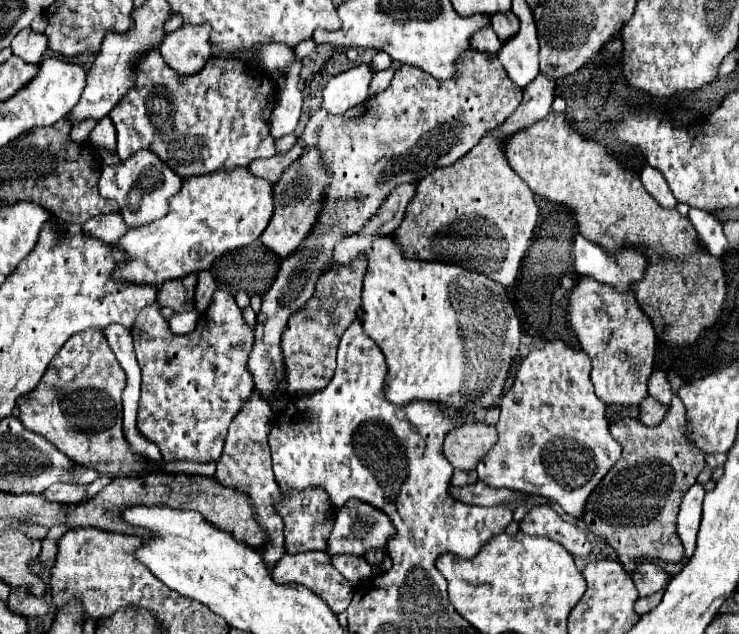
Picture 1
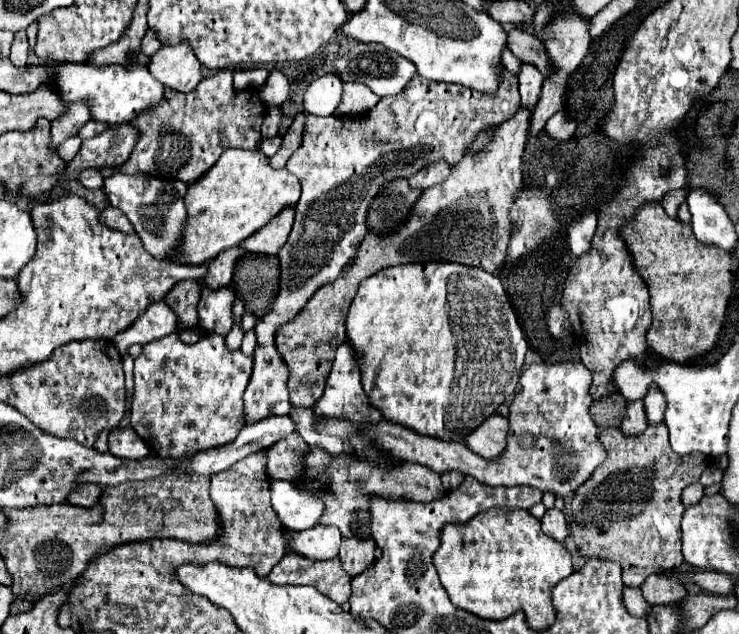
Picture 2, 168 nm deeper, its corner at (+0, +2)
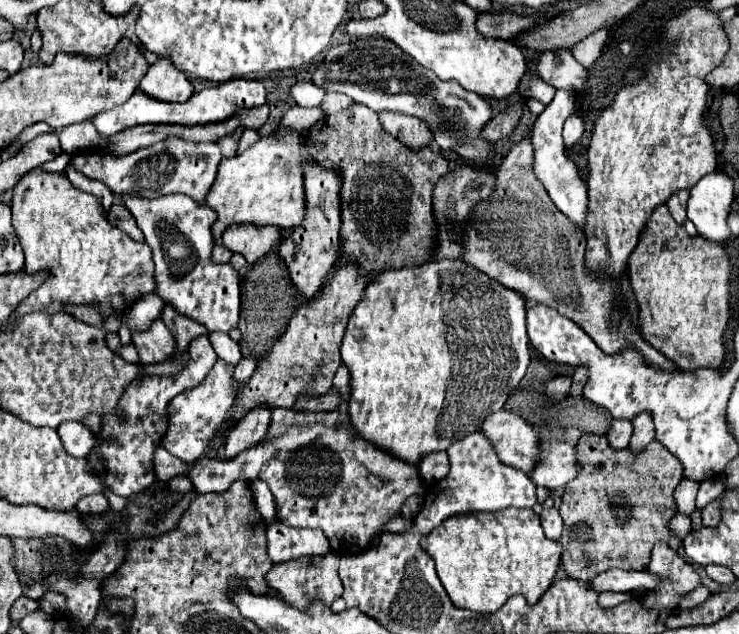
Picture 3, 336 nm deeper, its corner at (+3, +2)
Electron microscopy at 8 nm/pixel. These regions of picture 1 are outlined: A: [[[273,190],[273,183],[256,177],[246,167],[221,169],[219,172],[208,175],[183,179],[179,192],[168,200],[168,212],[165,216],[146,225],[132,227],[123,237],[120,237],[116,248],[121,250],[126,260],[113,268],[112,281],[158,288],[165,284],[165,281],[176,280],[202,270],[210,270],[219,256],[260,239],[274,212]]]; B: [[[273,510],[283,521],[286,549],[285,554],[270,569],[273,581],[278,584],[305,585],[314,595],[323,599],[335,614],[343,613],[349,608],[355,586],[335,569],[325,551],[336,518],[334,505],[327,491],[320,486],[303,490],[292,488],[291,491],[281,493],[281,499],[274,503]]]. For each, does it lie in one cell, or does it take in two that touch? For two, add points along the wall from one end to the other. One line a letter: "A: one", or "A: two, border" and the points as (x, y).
A: one
B: two, border (324, 550), (308, 550), (294, 554), (285, 552)

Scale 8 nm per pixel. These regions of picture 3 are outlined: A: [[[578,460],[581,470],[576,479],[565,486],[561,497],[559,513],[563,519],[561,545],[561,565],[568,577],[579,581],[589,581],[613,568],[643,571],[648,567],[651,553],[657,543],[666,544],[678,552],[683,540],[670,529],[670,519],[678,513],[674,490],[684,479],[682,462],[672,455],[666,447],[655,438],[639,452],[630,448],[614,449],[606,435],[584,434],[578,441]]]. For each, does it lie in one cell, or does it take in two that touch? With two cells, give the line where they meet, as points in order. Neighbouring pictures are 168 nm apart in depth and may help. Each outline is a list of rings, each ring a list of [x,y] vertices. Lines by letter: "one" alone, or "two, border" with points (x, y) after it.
A: one

